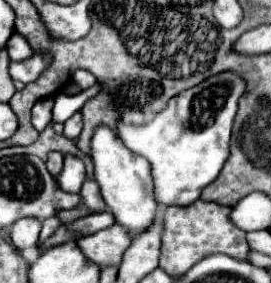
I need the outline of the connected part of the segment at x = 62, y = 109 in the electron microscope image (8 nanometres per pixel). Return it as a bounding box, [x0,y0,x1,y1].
[52,82,102,122]

